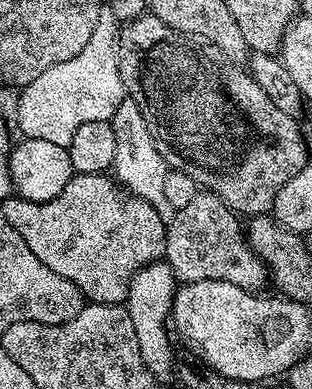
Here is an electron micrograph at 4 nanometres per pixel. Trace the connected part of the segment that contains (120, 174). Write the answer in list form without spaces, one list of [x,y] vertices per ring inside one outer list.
[[[126,97],[115,111],[111,122],[115,129],[115,161],[111,171],[116,182],[128,194],[137,195],[143,201],[155,205],[161,219],[172,219],[175,210],[163,193],[167,168],[159,149],[155,149],[155,141],[151,141],[151,132],[147,129],[147,121],[143,121],[143,113],[139,113],[139,105],[135,105],[133,99]]]

